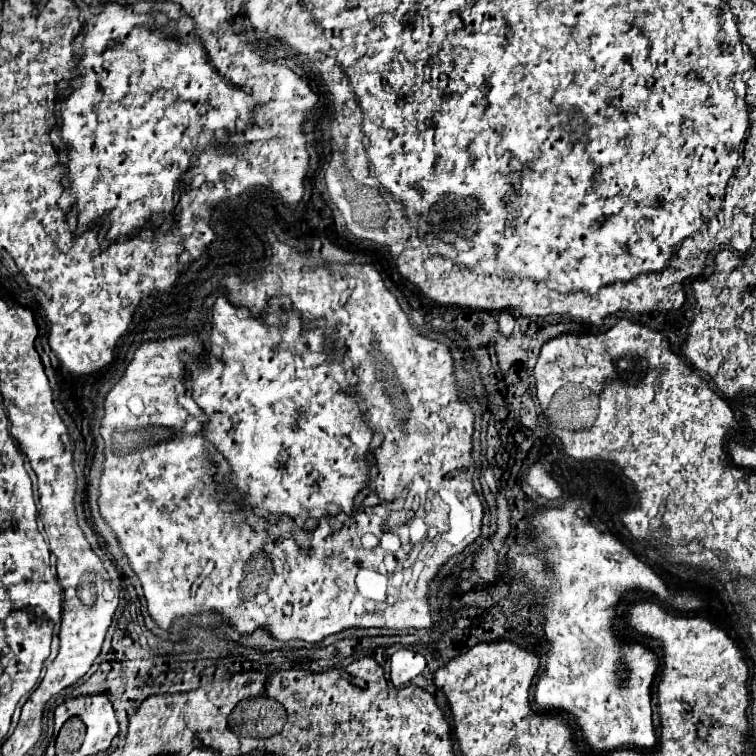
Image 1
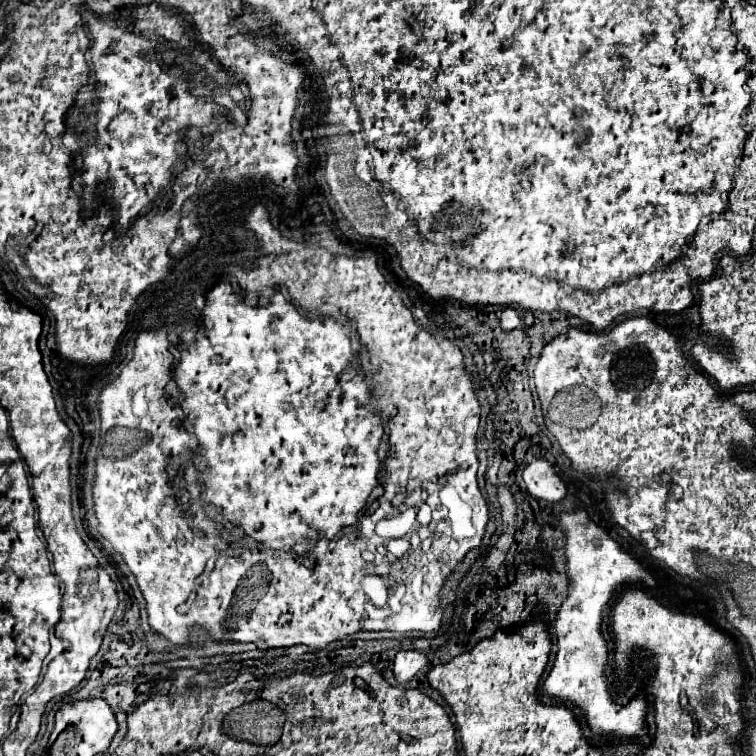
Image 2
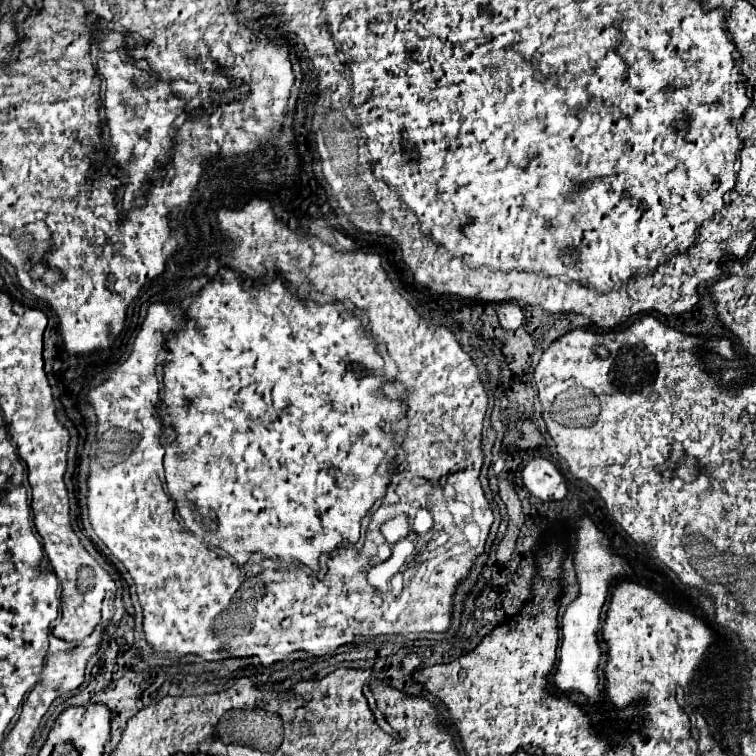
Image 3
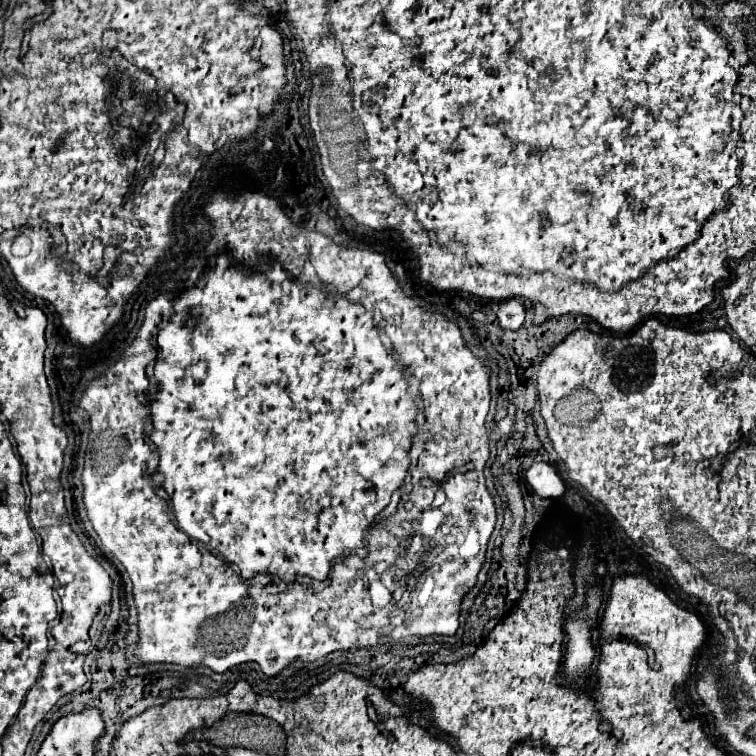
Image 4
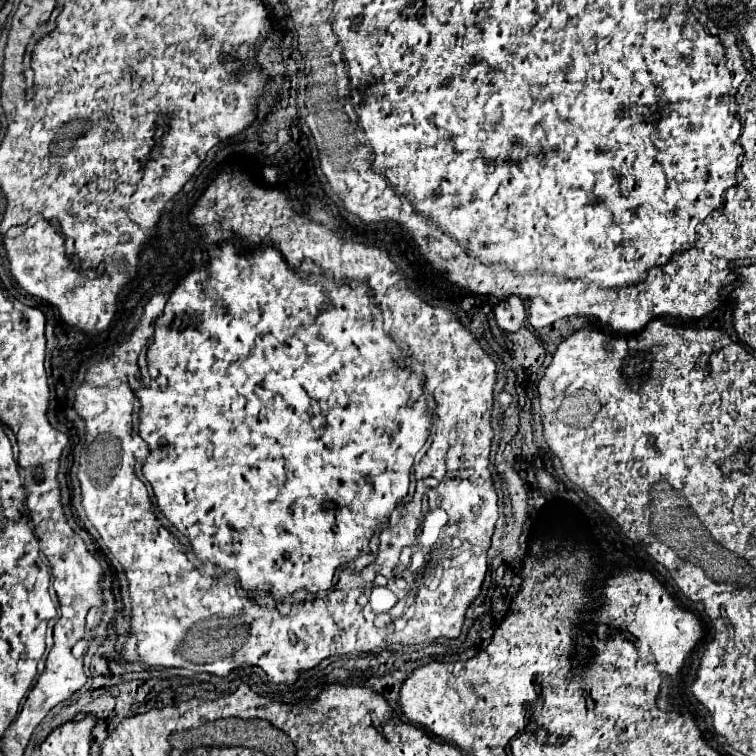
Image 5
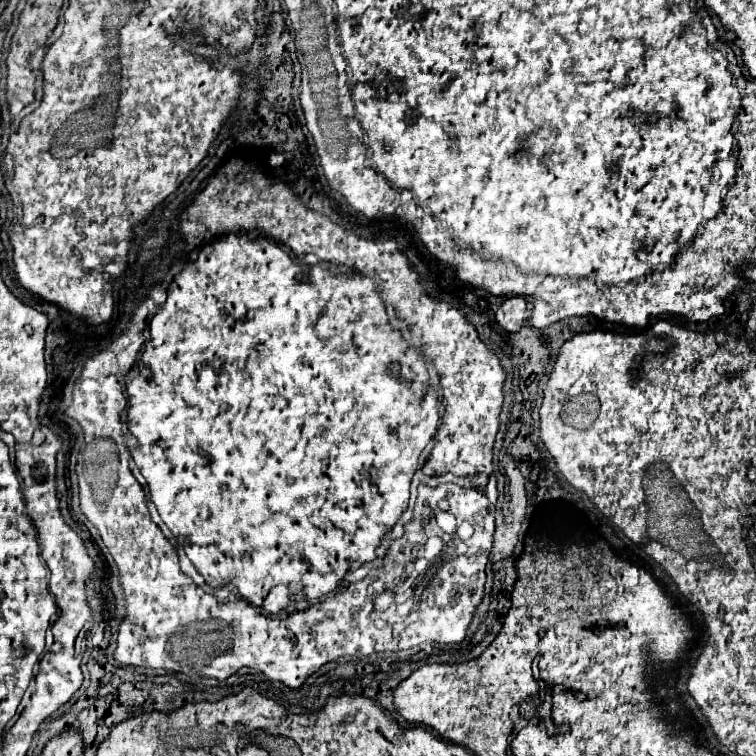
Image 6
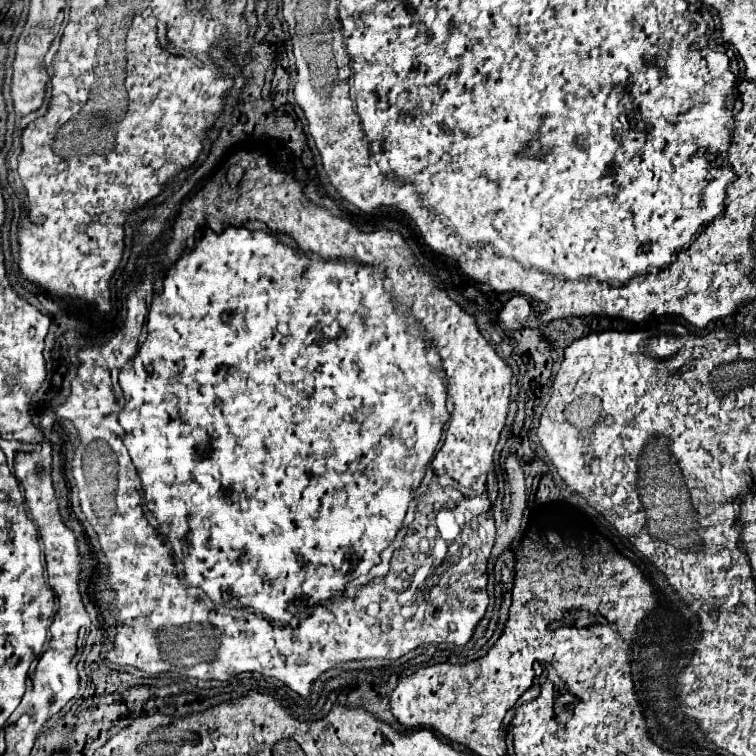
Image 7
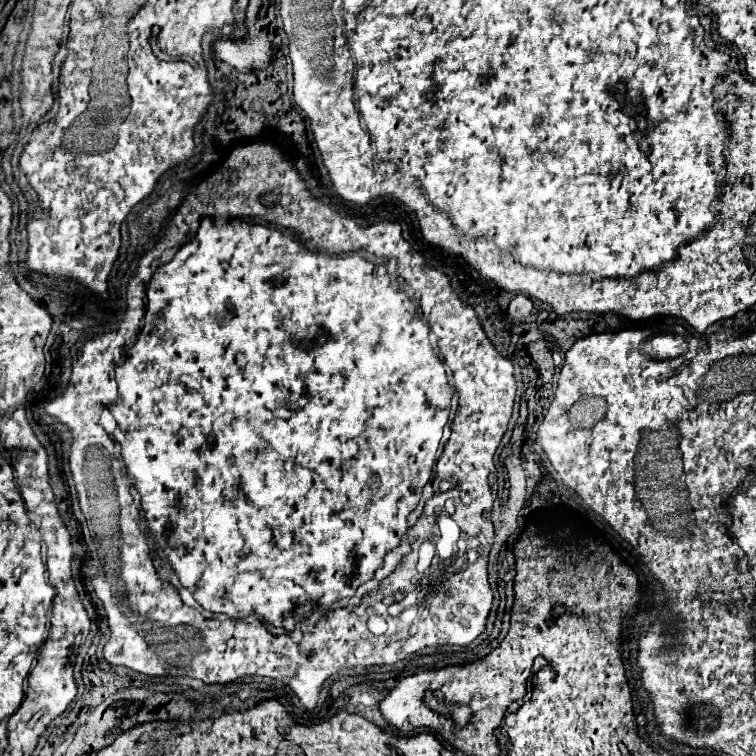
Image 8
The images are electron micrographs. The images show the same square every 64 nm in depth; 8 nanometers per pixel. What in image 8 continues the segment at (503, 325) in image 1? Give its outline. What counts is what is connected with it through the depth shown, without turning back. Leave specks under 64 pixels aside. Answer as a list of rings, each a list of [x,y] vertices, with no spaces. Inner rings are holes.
[[[516,296],[512,302],[510,302],[510,308],[508,308],[508,316],[510,320],[524,320],[530,312],[532,312],[534,304],[532,304],[532,298],[528,296]]]

